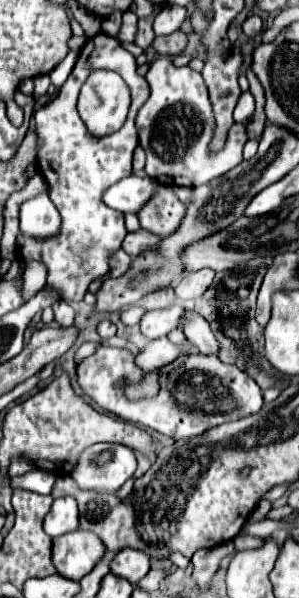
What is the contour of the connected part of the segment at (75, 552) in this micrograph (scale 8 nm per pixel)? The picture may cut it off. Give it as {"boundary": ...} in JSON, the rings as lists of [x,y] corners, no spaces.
{"boundary":[[[74,530],[54,540],[52,562],[58,574],[78,582],[92,572],[92,568],[102,560],[104,552],[106,546],[94,532]]]}

